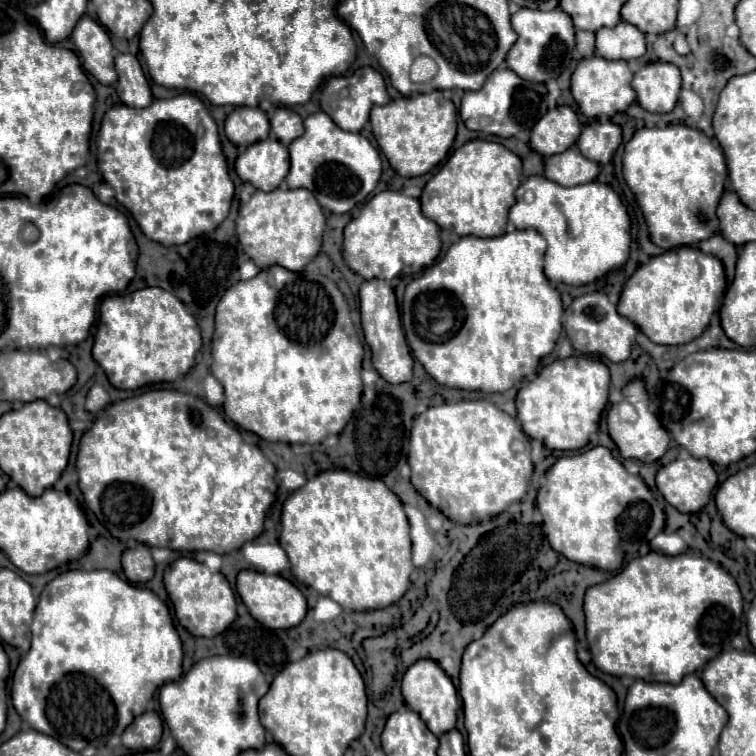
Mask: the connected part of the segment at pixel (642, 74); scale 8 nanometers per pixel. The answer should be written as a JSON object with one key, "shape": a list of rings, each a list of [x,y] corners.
{"shape":[[[648,63],[632,79],[638,103],[650,113],[670,113],[680,93],[680,71],[672,63]]]}

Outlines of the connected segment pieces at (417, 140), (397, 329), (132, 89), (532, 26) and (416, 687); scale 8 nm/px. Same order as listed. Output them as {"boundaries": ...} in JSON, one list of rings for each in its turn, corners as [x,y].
{"boundaries":[[[[442,91],[418,93],[416,97],[400,97],[388,105],[372,107],[370,123],[392,169],[402,177],[418,177],[430,173],[448,157],[456,137],[456,107]]],[[[384,279],[364,281],[360,285],[360,315],[362,315],[362,331],[364,339],[372,351],[372,365],[374,369],[388,381],[388,383],[406,383],[412,379],[412,365],[414,359],[410,355],[402,325],[398,303],[392,287]]],[[[122,53],[116,57],[116,93],[120,101],[128,107],[148,107],[152,103],[150,85],[144,77],[144,71],[138,59],[130,53]]],[[[560,7],[554,11],[538,11],[538,9],[518,9],[512,15],[512,29],[518,33],[518,41],[512,45],[506,57],[506,65],[518,77],[532,83],[544,83],[548,79],[556,79],[572,59],[572,51],[576,45],[574,25],[568,13]]],[[[420,659],[414,665],[410,665],[402,679],[402,695],[404,695],[406,705],[422,717],[422,721],[428,725],[428,729],[436,737],[454,729],[458,707],[460,707],[458,693],[456,693],[454,683],[450,681],[450,677],[442,671],[442,667],[436,661]]]]}

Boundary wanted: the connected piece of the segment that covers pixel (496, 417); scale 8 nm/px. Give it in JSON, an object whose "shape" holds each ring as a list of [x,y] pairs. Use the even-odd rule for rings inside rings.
{"shape":[[[458,401],[430,407],[414,419],[410,433],[408,465],[412,469],[412,485],[416,491],[450,521],[470,525],[484,517],[500,515],[508,505],[526,495],[532,477],[530,437],[522,431],[520,423],[490,401]]]}

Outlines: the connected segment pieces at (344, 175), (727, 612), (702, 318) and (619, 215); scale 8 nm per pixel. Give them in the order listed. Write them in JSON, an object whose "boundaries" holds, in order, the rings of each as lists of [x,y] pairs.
{"boundaries":[[[[324,111],[308,115],[304,119],[304,129],[304,135],[290,143],[288,187],[312,191],[318,203],[332,213],[350,211],[374,191],[380,179],[382,161],[378,149],[360,133],[342,131]]],[[[648,553],[646,557],[636,557],[632,559],[618,575],[614,575],[612,579],[594,585],[592,589],[588,589],[588,593],[584,595],[584,615],[586,615],[586,639],[588,639],[588,649],[592,655],[594,665],[610,675],[622,677],[622,675],[630,675],[630,677],[640,677],[644,681],[660,681],[660,683],[680,683],[684,675],[688,673],[696,673],[698,667],[704,667],[704,663],[708,663],[712,657],[716,657],[718,653],[728,649],[730,639],[734,637],[734,633],[738,631],[740,619],[742,619],[742,595],[740,589],[734,581],[734,577],[722,569],[720,565],[712,563],[710,559],[704,557],[694,557],[694,555],[662,555],[662,553]]],[[[682,245],[680,249],[670,249],[670,251],[664,251],[662,255],[652,257],[646,265],[636,269],[636,273],[624,283],[624,289],[618,301],[618,313],[622,317],[628,317],[652,343],[684,345],[700,337],[702,331],[708,327],[712,313],[719,310],[720,299],[724,297],[727,285],[724,265],[720,259],[716,259],[714,255],[702,253],[698,247]]],[[[534,175],[523,181],[516,191],[516,203],[510,209],[510,221],[516,229],[538,229],[546,239],[546,265],[544,273],[552,283],[568,285],[586,285],[606,275],[610,269],[616,269],[626,263],[630,253],[630,217],[620,197],[612,191],[610,185],[590,181],[576,187],[562,187],[542,175]]]]}

